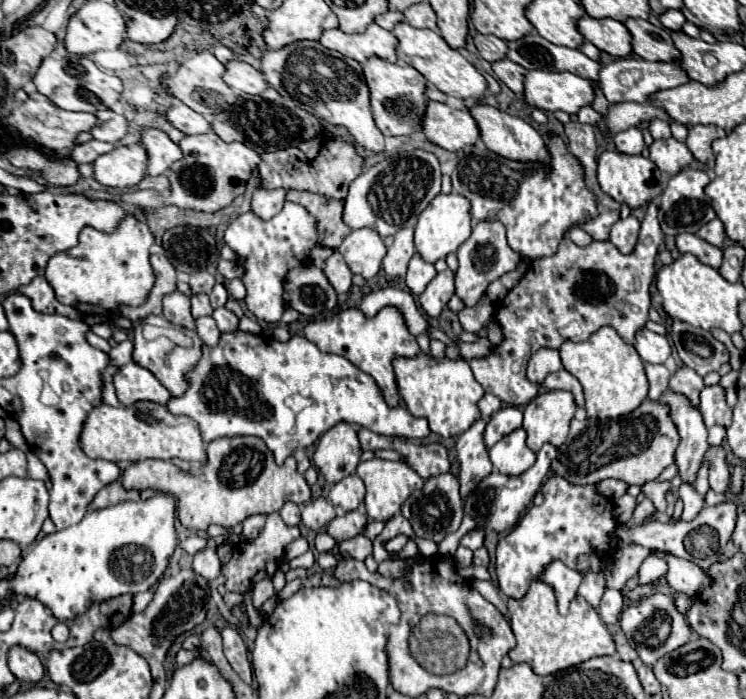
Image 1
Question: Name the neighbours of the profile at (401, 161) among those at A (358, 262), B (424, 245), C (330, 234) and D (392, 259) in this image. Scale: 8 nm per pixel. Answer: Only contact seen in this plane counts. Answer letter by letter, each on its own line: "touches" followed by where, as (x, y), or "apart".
A: touches (370, 228)
B: touches (426, 206)
C: touches (342, 217)
D: touches (401, 228)

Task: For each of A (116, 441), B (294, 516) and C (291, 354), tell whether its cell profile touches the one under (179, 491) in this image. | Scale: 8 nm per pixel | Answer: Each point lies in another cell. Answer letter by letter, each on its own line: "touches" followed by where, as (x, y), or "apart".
A: touches (154, 458)
B: touches (290, 502)
C: touches (261, 439)

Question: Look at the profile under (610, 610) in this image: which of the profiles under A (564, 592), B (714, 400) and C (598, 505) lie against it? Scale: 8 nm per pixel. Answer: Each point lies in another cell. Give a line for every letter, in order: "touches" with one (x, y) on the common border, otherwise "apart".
A: apart
B: apart
C: apart

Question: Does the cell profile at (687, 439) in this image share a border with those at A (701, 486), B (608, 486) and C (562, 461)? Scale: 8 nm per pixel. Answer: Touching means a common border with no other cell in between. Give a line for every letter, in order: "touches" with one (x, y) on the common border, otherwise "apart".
A: touches (696, 475)
B: apart
C: touches (674, 426)

